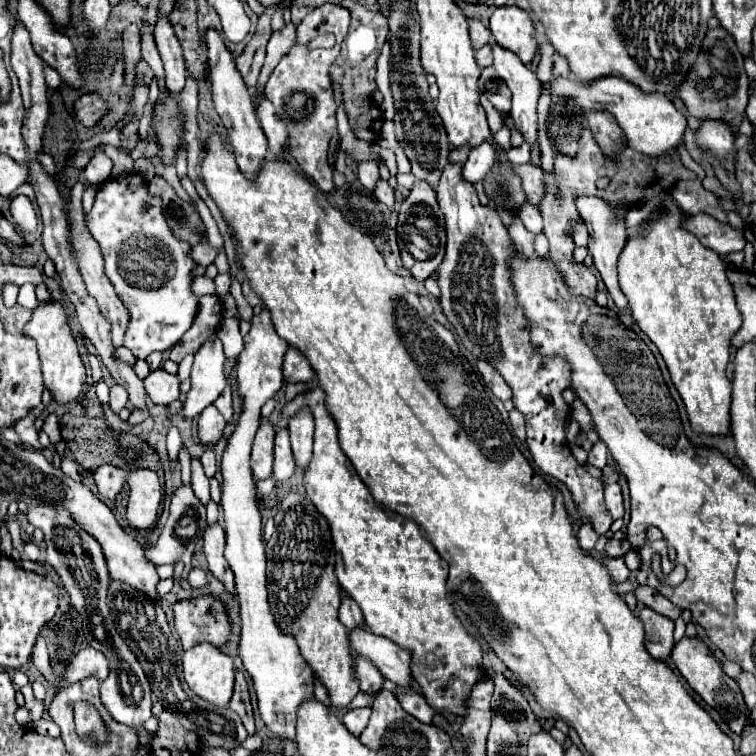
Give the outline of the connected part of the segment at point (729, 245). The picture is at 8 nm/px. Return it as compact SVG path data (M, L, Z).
M693 214L687 220L683 220L681 226L695 234L703 246L715 250L719 256L745 248L743 232L733 230L729 224L719 224L713 216Z

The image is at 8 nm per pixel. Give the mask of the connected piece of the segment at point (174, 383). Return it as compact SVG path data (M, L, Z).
M155 370L145 378L145 392L155 404L171 404L179 398L179 376L167 374L165 370Z

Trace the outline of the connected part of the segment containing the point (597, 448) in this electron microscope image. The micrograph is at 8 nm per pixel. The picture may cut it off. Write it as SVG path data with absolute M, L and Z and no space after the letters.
M597 442L587 454L587 462L595 468L603 468L607 464L607 446L603 442Z

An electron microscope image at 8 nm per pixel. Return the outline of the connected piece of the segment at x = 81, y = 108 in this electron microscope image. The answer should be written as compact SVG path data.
M85 94L75 102L75 112L77 112L79 122L91 128L99 124L99 120L109 112L109 106L99 94Z

